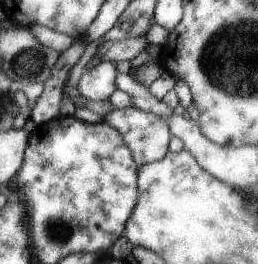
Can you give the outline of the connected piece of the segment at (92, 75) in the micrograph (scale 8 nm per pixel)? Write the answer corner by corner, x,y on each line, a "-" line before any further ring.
103,60
94,69
85,71
79,83
81,95
95,102
110,101
118,91
119,73
117,62

